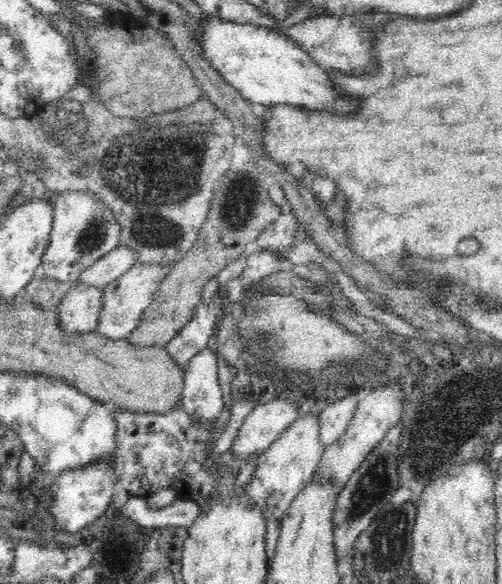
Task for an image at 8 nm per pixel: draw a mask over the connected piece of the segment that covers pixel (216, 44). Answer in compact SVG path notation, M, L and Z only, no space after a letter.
M212 17L208 27L200 31L206 50L204 56L222 72L228 83L253 104L270 109L277 106L302 107L340 117L352 117L362 107L358 95L340 89L332 75L326 73L305 51L265 27L226 23Z

